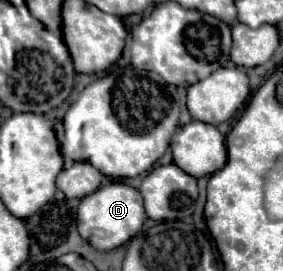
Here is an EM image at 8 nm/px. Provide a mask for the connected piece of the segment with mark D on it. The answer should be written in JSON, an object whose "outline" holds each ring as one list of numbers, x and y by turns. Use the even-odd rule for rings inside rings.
{"outline":[[111,182,107,186,101,186,95,194,83,198,77,208,77,230,97,250,113,250,125,244,143,228,143,222,143,196,139,194,139,190,123,182]]}

